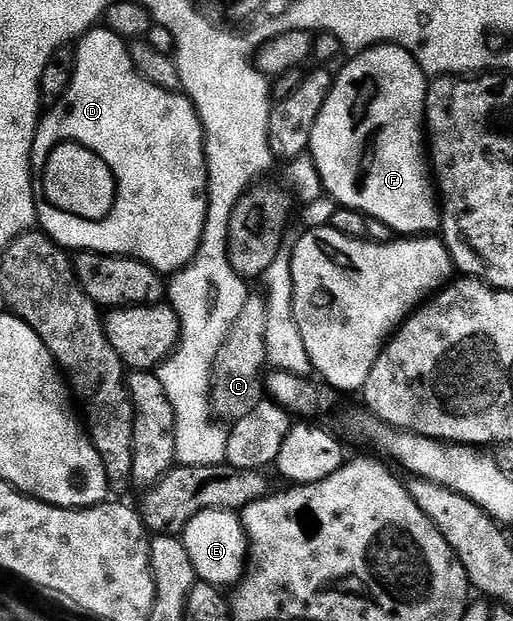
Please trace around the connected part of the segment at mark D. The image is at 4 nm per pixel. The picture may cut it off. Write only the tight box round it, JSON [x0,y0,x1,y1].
[31,26,207,274]

